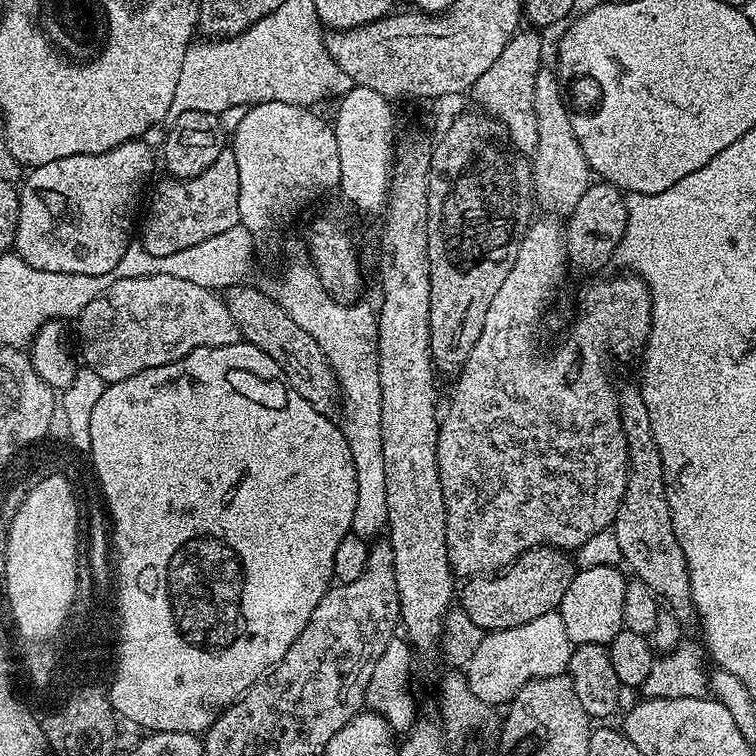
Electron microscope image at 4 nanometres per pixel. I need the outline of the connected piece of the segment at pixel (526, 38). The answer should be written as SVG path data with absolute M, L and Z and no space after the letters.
M521 30L513 36L506 50L482 78L470 89L470 96L477 100L479 107L490 116L495 116L506 126L512 144L517 152L529 158L538 150L538 114L534 114L534 78L542 66L540 60L540 36L536 30Z

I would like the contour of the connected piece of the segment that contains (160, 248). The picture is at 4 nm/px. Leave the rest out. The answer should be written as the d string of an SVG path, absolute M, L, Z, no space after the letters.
M226 150L202 170L189 180L177 180L175 178L164 178L164 181L157 186L147 197L148 213L144 216L144 225L139 225L138 240L144 245L144 249L155 256L165 256L166 254L178 254L178 250L186 250L190 246L198 246L198 242L206 242L206 238L214 238L214 234L223 234L225 230L230 230L230 226L240 223L238 214L238 186L240 185L238 176L238 162L234 162L234 154L231 150Z

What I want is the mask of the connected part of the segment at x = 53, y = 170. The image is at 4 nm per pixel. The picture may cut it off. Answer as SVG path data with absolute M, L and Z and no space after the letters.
M143 139L128 140L125 144L114 146L114 150L106 150L102 154L74 154L70 158L58 158L58 162L46 162L46 166L38 166L31 169L23 177L19 185L20 209L18 210L18 226L16 227L16 242L14 245L15 255L21 256L30 266L38 270L50 270L51 272L61 272L62 274L106 274L112 272L114 266L118 266L118 258L126 254L129 244L134 240L134 224L132 219L136 216L136 203L145 195L144 183L152 176L152 171L158 168L158 160L152 157L150 149L144 145Z

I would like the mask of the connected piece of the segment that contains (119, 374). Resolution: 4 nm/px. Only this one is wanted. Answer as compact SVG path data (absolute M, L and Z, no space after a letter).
M154 274L153 276L143 276L142 278L122 278L118 282L114 282L114 286L110 286L102 294L98 294L98 298L94 298L94 302L90 302L90 306L86 306L86 310L82 310L82 314L75 321L75 327L80 331L78 352L82 360L82 355L84 355L83 363L90 370L94 370L94 374L98 374L98 378L102 378L105 385L122 382L122 378L130 378L130 374L142 374L142 370L150 370L154 366L166 366L170 362L178 362L182 358L186 358L186 354L190 354L199 348L230 346L231 344L241 343L242 340L240 327L236 325L234 318L230 318L230 310L213 289L194 286L194 282L186 282L183 278L170 278L170 274Z

